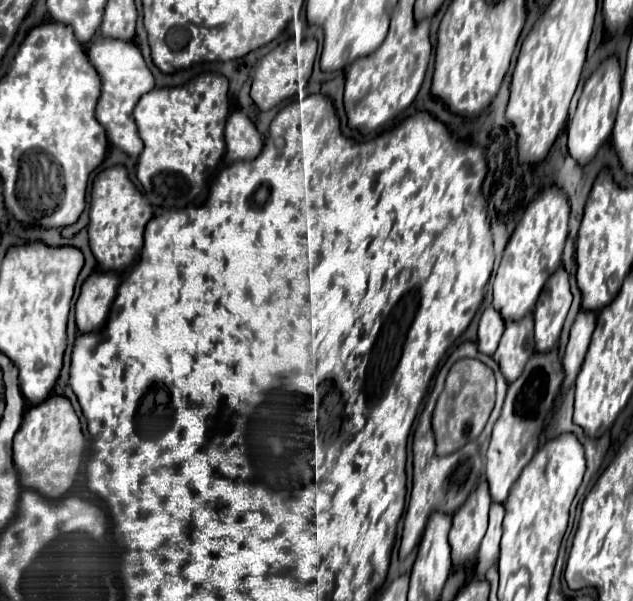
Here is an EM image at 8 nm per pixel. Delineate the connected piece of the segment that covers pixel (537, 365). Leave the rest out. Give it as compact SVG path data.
M551 348L549 352L535 352L529 358L529 364L525 364L525 372L509 384L507 396L501 408L501 416L495 422L491 442L487 448L487 482L491 490L491 498L495 502L505 502L511 484L517 480L521 470L527 466L527 462L533 458L535 450L539 448L539 434L543 432L545 420L549 418L555 400L561 394L561 384L565 380L565 372L557 354L557 348Z

